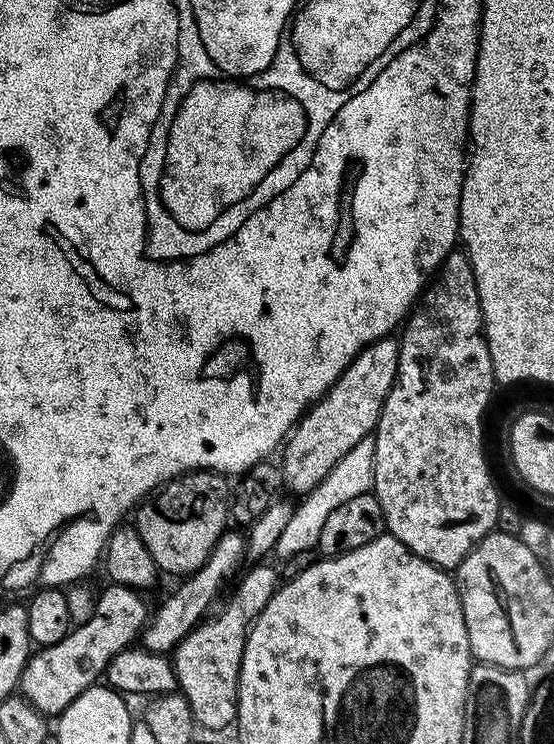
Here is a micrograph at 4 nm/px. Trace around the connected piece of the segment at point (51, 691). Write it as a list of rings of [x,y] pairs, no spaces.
[[[109,583],[108,589],[96,600],[96,613],[84,625],[73,627],[62,642],[51,644],[48,648],[33,651],[28,664],[20,674],[19,695],[23,696],[42,715],[54,718],[78,698],[96,680],[108,671],[108,664],[122,649],[129,647],[132,640],[141,635],[150,615],[150,604],[143,600],[135,588]]]

